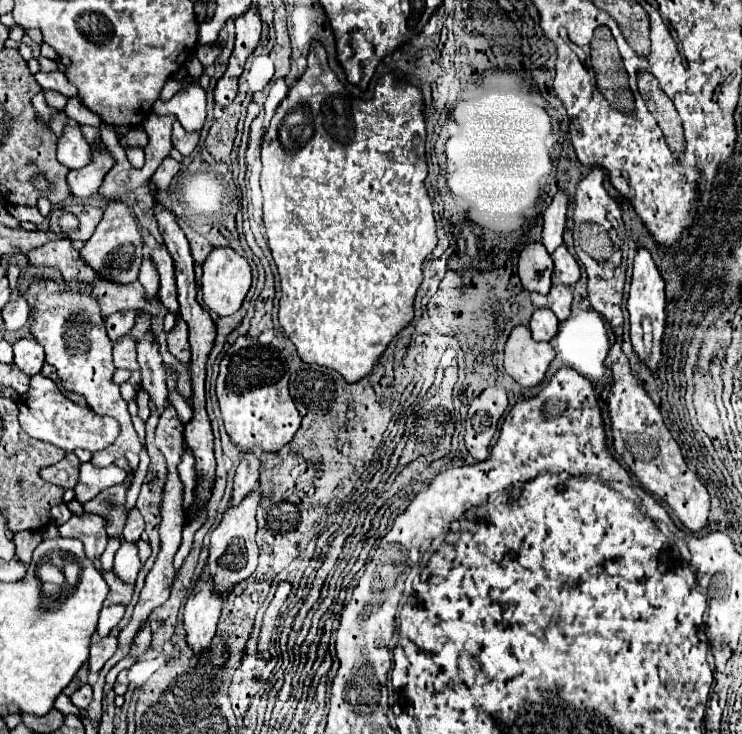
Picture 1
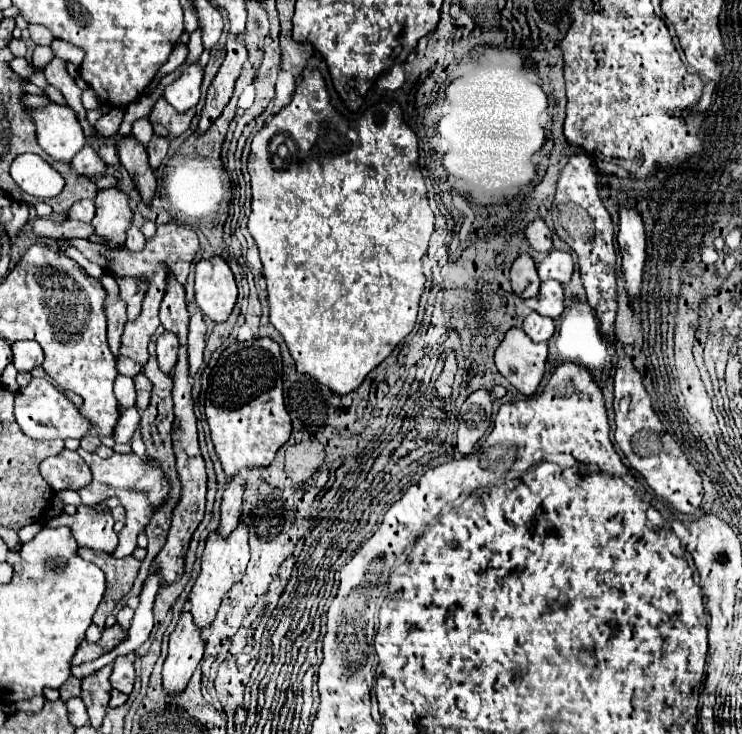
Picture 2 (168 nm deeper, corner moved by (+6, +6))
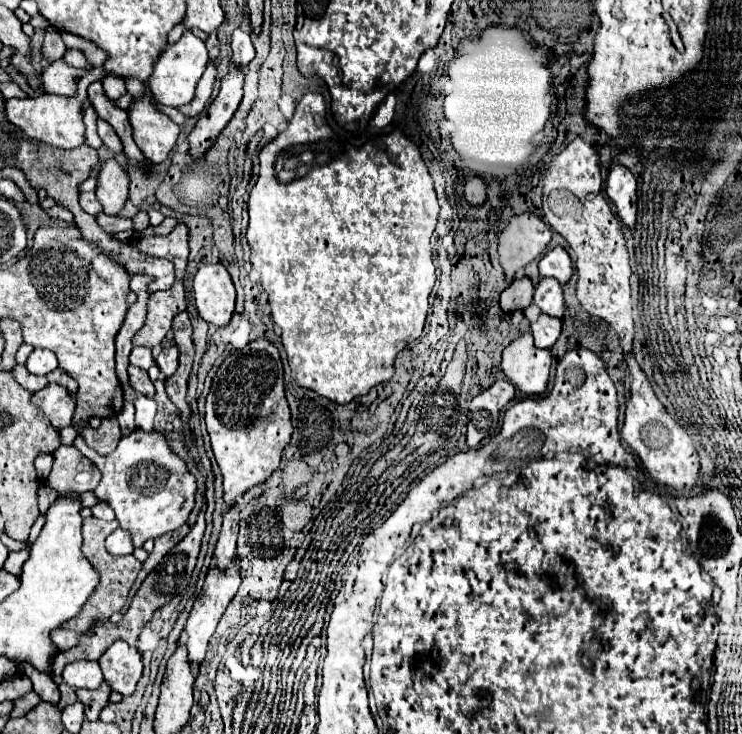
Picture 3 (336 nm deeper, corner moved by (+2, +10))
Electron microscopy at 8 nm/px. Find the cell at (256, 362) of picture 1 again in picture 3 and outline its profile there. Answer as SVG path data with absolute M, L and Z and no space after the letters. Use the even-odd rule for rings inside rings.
M267 339L251 341L245 351L235 351L221 363L207 395L205 423L223 475L223 499L227 507L233 507L239 495L267 481L279 469L283 447L293 433L283 393L283 365L277 349Z

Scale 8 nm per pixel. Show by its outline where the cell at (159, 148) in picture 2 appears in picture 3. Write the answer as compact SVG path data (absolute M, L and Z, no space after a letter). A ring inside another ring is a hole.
M147 89L141 99L131 103L127 113L133 139L145 159L151 163L165 161L179 137L179 127L151 103L151 93Z

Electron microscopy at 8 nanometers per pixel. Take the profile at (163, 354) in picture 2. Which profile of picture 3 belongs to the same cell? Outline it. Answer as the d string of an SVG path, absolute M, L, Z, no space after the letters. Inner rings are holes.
M175 345L171 347L165 347L159 357L157 357L157 367L159 371L165 375L165 377L171 377L175 371L177 371L177 365L179 365L179 351Z

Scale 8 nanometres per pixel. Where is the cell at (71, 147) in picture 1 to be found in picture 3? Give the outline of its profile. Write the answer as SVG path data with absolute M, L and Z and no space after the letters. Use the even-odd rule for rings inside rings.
M95 67L89 71L85 77L79 79L77 83L77 97L63 97L63 95L37 95L37 97L25 97L25 99L7 99L5 101L5 117L9 123L19 127L27 137L37 139L41 143L47 143L51 147L59 149L75 149L85 143L85 125L83 125L83 115L81 115L81 103L87 99L87 85L91 81L101 81L107 75L107 69Z

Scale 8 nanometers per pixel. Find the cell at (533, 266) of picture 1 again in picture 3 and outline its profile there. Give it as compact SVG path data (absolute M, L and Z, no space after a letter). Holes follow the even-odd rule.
M523 277L523 279L515 279L499 297L499 305L503 309L503 313L515 313L515 311L525 311L531 303L533 297L533 283Z

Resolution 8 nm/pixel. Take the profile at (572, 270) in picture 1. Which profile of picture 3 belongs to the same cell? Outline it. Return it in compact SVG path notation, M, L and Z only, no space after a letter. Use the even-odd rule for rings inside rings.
M555 247L547 251L539 261L541 277L553 277L565 285L571 277L571 259L563 247Z

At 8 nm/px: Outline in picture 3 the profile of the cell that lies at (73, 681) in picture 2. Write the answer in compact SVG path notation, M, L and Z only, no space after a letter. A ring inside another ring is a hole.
M61 683L61 685L59 685L59 691L61 691L61 701L57 703L59 711L63 711L69 703L75 703L75 701L77 701L77 699L75 699L75 691L73 691L67 683Z

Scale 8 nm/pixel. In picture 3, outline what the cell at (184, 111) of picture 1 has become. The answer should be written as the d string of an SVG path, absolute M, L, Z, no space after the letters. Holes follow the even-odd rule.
M185 29L183 37L177 43L173 43L173 45L167 43L163 47L163 51L159 53L159 57L153 65L153 73L147 81L147 87L153 95L153 99L159 105L167 105L167 107L175 107L175 109L189 103L193 99L195 85L207 67L207 61L209 61L209 57L207 57L205 43L199 37L195 37L189 29Z

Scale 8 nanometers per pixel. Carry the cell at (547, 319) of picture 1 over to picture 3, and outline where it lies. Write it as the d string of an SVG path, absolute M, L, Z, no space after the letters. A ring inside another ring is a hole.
M541 313L539 319L531 323L531 333L533 333L535 345L537 345L539 349L549 349L549 347L553 347L555 341L559 339L561 319L553 319L553 317Z

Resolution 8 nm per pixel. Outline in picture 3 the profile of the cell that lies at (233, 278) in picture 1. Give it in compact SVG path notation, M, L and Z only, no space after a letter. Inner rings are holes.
M221 263L199 267L193 279L193 297L201 319L215 327L229 325L235 309L235 287Z

